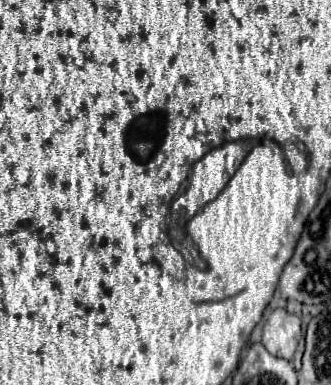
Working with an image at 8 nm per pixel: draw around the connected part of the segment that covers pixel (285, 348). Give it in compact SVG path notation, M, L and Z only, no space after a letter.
M277 308L263 326L263 346L269 354L291 360L301 334L301 318L289 314L285 308Z

